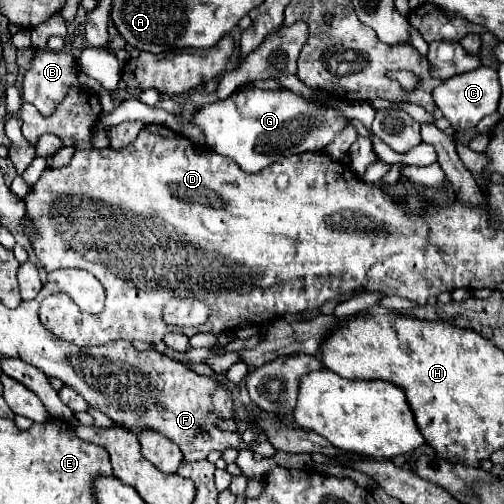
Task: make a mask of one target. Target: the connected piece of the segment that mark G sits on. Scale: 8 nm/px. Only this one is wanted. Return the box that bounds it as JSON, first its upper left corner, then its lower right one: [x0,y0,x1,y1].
[190,85,346,173]

